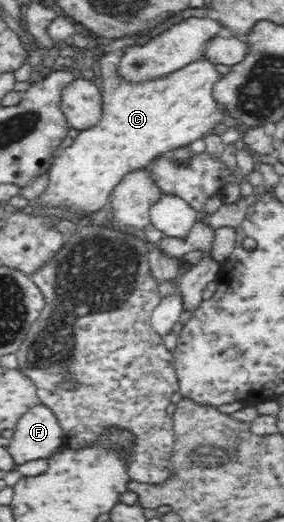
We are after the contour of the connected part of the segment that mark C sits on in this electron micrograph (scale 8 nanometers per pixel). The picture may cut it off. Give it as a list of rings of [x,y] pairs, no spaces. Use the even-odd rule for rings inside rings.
[[[205,50],[194,60],[176,70],[143,81],[126,79],[126,76],[122,75],[120,55],[120,52],[112,51],[100,60],[102,121],[89,130],[81,131],[67,148],[56,151],[52,160],[50,184],[46,192],[33,202],[41,206],[68,206],[87,214],[96,212],[109,200],[114,187],[124,181],[126,176],[143,170],[154,160],[154,157],[160,156],[160,153],[180,147],[185,148],[202,136],[221,131],[228,124],[233,123],[232,117],[215,97],[217,84],[224,80],[225,74],[218,70],[218,63]]]

